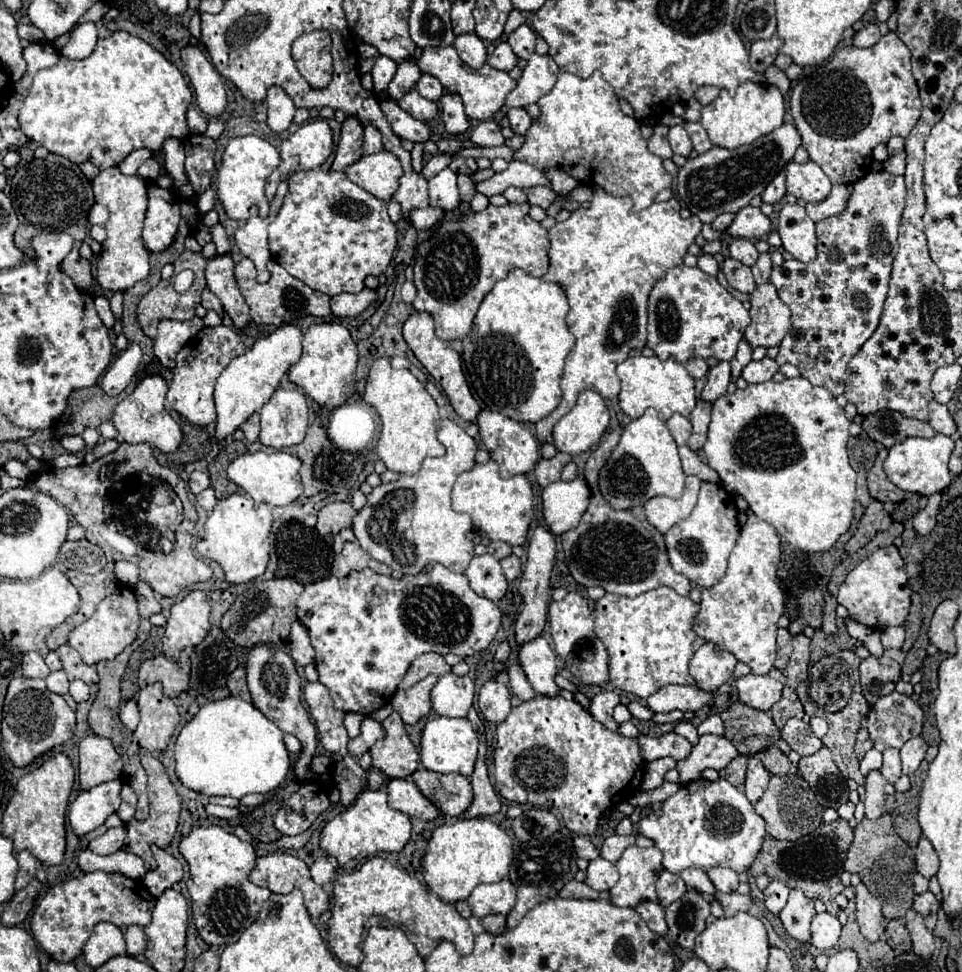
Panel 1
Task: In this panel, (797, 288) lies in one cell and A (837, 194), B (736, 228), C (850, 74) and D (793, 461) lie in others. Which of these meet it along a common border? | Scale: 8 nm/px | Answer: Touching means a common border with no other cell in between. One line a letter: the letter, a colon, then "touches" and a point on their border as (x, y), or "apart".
A: touches (841, 211)
B: apart
C: touches (861, 177)
D: touches (819, 385)

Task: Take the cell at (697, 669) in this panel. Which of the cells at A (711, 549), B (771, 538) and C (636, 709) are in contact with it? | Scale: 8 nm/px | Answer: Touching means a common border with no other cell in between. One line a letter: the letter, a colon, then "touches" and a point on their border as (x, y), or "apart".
A: apart
B: touches (723, 649)
C: apart

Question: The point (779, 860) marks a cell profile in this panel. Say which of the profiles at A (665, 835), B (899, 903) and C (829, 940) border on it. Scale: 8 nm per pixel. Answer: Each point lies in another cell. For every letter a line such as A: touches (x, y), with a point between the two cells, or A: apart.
A: touches (754, 859)
B: touches (849, 847)
C: touches (831, 913)

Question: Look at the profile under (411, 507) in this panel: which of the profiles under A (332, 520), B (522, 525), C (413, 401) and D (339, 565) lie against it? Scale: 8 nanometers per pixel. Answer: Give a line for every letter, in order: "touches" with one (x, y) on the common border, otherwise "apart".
A: touches (353, 519)
B: touches (459, 511)
C: touches (430, 456)
D: touches (373, 557)

